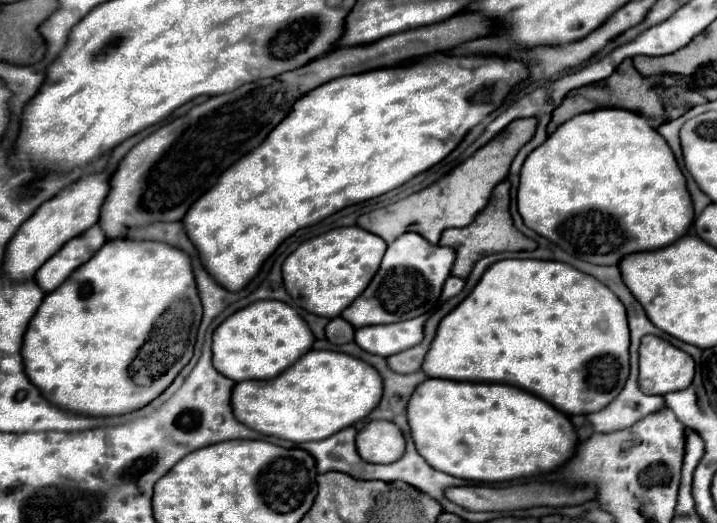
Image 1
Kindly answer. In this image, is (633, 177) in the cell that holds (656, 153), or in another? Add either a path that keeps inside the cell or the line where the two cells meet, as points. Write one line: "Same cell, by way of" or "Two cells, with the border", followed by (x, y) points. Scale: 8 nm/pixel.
Same cell, by way of (647, 174)

